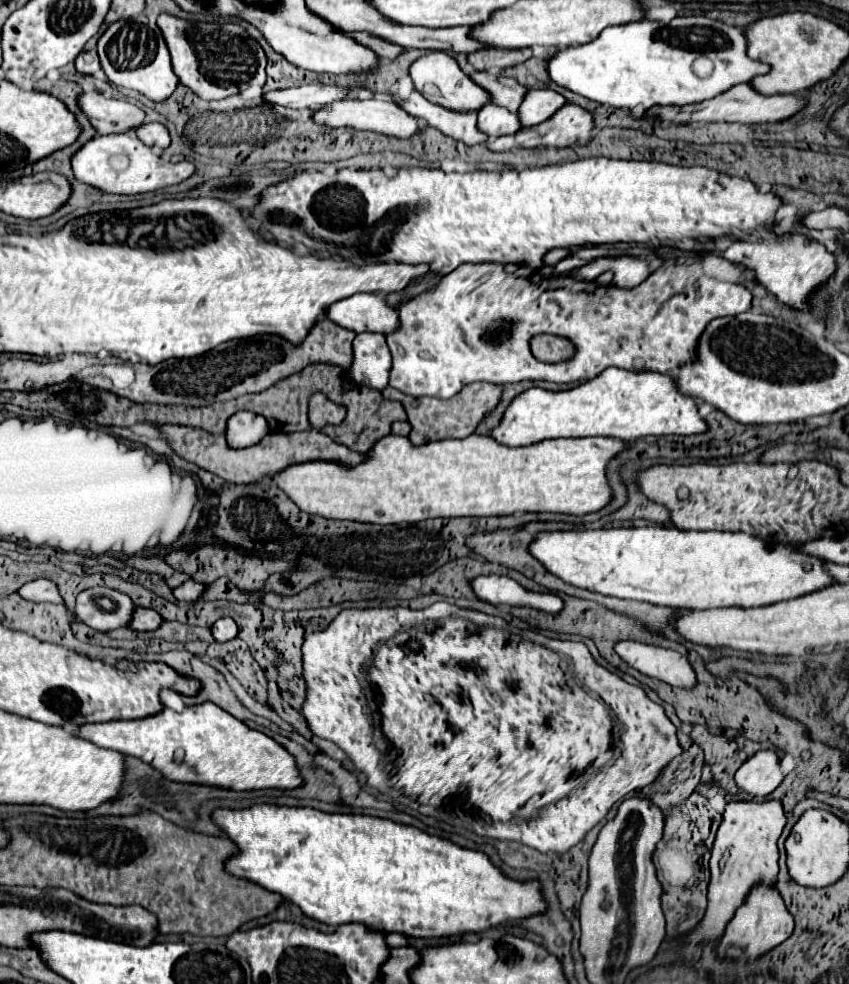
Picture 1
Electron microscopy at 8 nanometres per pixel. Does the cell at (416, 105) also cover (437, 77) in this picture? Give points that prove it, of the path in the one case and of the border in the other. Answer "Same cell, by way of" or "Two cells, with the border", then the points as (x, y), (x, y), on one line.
Two cells, with the border (415, 90), (417, 90), (423, 97), (425, 97), (427, 101), (432, 101), (437, 105), (442, 105), (443, 107), (449, 108), (451, 111), (476, 114)

